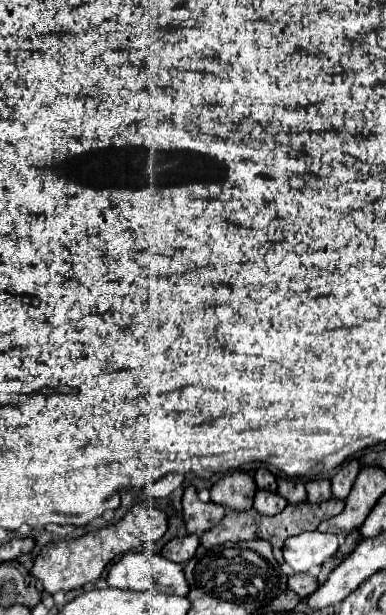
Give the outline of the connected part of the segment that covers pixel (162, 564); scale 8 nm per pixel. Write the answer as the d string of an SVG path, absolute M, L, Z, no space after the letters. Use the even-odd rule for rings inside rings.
M126 553L112 563L106 583L130 591L158 591L168 595L188 595L182 565L156 553Z

